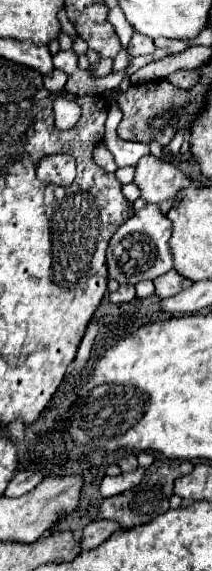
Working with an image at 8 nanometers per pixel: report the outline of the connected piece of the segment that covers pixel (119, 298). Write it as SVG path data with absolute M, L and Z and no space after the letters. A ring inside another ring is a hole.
M119 285L115 293L109 293L111 303L127 303L135 299L135 287L133 285Z

